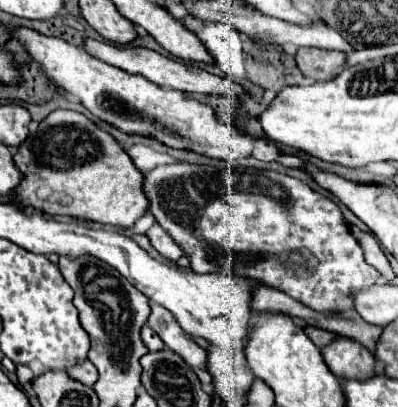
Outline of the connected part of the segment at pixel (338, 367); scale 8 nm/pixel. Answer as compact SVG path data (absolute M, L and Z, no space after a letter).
M336 338L326 348L322 356L332 374L340 380L366 380L374 376L374 356L360 342L352 338Z

